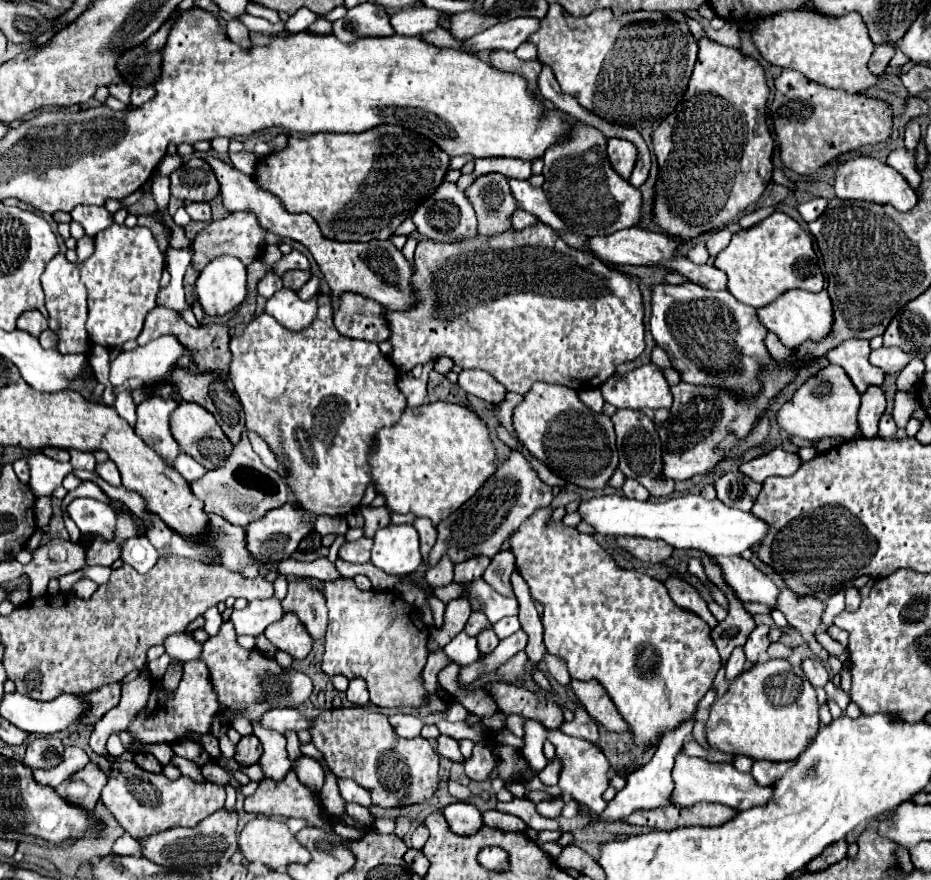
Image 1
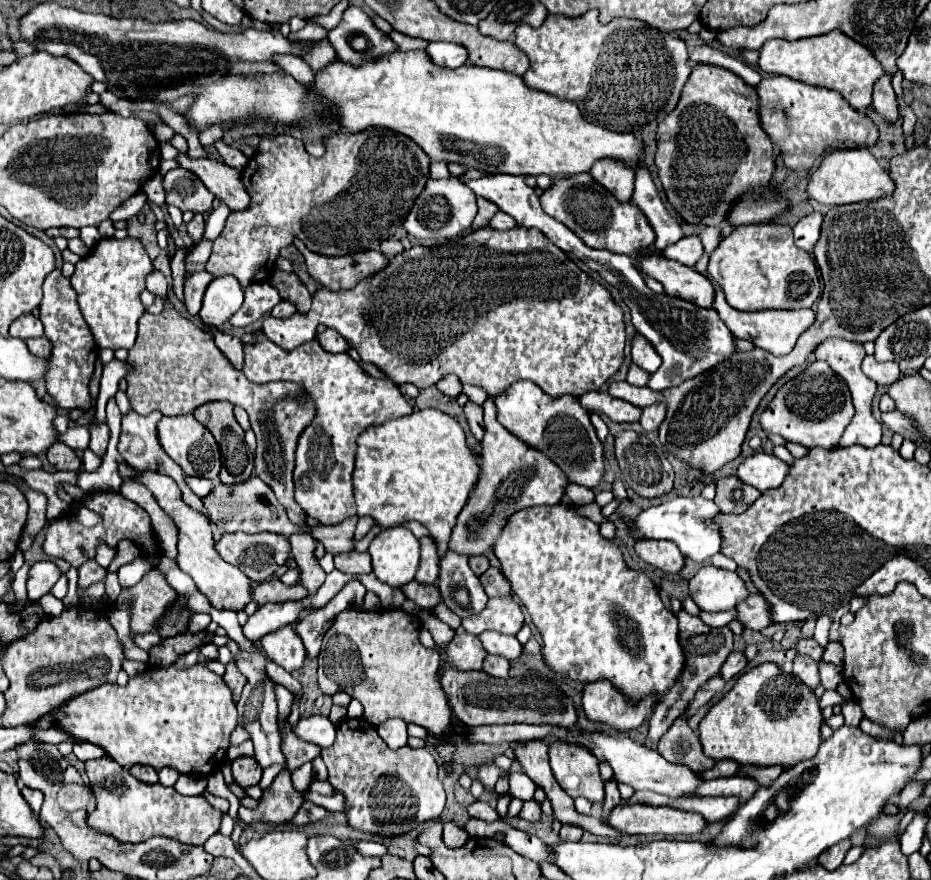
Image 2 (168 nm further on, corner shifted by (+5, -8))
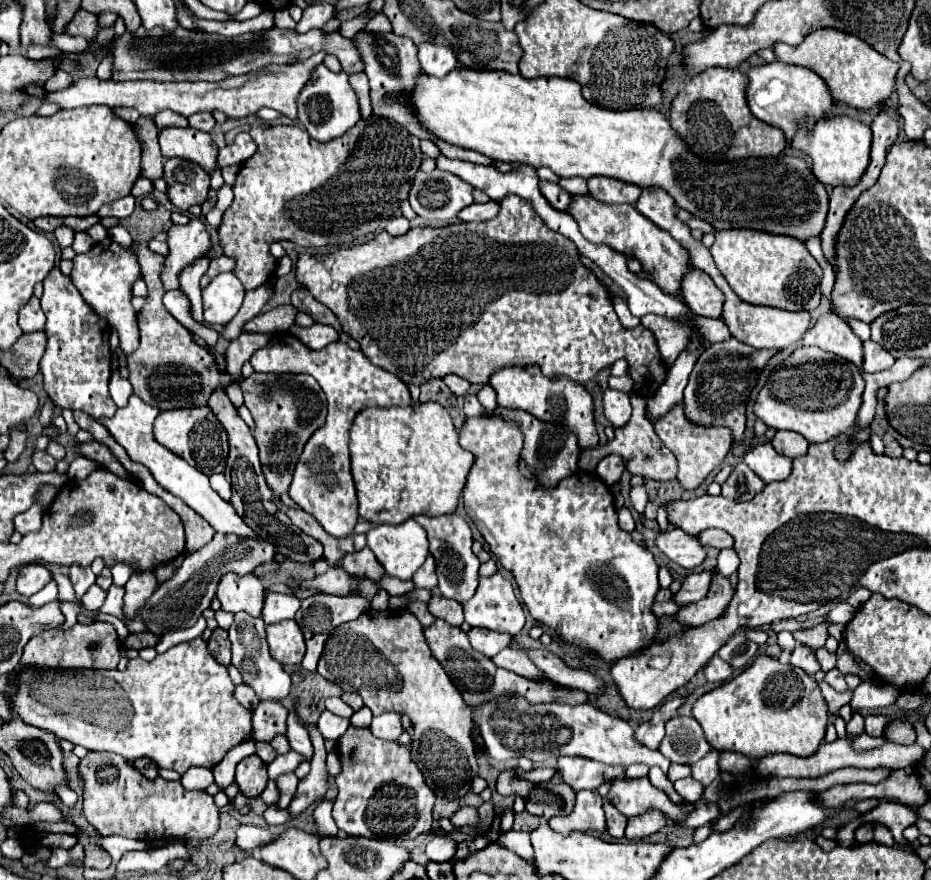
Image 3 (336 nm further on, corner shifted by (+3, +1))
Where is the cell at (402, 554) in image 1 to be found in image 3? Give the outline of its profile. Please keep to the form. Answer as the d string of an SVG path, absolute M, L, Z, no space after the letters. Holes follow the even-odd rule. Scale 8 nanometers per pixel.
M407 519L401 525L375 525L367 533L367 547L375 553L377 561L385 567L385 573L391 577L397 577L401 581L407 581L413 577L413 573L423 565L425 557L429 555L427 551L427 535L421 525L415 523L415 519Z

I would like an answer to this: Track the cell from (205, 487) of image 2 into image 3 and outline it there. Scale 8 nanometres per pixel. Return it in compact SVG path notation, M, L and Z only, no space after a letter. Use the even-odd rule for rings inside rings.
M219 473L219 475L211 475L209 477L209 481L211 481L211 485L213 485L213 489L223 497L223 499L231 499L231 483Z

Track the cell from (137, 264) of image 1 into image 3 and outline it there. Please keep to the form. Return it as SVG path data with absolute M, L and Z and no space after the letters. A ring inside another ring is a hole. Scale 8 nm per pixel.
M107 237L105 241L97 243L89 253L75 255L73 263L75 263L73 273L71 273L73 285L79 289L79 293L87 301L87 305L93 307L93 311L97 311L101 317L105 317L113 329L117 329L119 347L121 347L123 355L125 357L131 355L139 347L137 317L131 307L131 297L133 297L131 287L133 287L133 281L141 275L135 253L131 249L123 249L119 243L115 243L113 239Z

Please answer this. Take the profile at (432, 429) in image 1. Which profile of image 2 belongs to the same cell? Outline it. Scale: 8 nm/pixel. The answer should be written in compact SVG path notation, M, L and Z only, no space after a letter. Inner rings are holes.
M415 410L409 416L401 416L381 426L367 428L359 436L357 444L359 448L353 470L357 516L371 516L381 528L391 528L409 520L417 520L431 532L431 538L437 544L437 554L439 558L443 558L457 514L467 504L469 494L479 478L479 462L467 446L461 424L443 412Z

